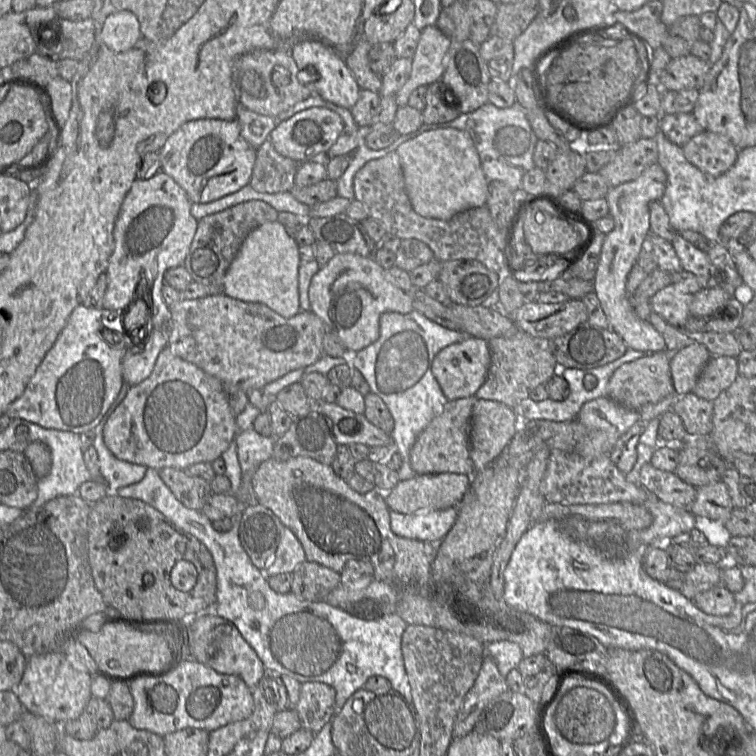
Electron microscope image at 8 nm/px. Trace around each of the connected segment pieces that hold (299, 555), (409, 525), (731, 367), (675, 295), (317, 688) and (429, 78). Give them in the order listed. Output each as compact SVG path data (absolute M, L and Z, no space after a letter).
M283 527L277 549L268 566L261 571L267 577L280 573L292 573L295 567L304 561L306 557L300 541L289 528Z
M457 507L401 514L390 510L390 527L400 537L438 544L453 527Z
M712 356L700 373L691 393L705 400L715 400L738 375L737 359Z
M671 284L650 298L652 312L659 314L672 326L683 328L691 316L689 306L692 302L692 295L681 292Z
M303 682L295 710L301 729L317 733L335 716L335 690L322 682Z
M436 25L421 30L420 39L412 58L412 71L406 83L395 94L398 107L408 105L411 93L419 86L428 86L441 80L446 69L446 56L451 39Z

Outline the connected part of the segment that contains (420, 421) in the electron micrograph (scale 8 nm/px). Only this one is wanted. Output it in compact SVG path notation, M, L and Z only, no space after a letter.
M415 310L408 314L383 313L379 323L380 337L373 344L356 352L352 365L364 376L371 393L384 401L394 418L391 457L394 452L400 454L402 466L396 472L399 480L408 480L417 475L410 465L412 446L448 401L432 373L433 359L443 348L462 341L466 335L445 328Z

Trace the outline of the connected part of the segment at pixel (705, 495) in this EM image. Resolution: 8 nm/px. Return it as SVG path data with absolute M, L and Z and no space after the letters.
M721 481L696 488L696 492L689 509L694 516L724 522L734 510L727 486Z

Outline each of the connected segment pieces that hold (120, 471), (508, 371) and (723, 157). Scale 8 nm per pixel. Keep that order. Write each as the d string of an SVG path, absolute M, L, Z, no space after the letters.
M125 383L99 424L93 429L95 439L92 446L97 451L100 474L102 480L107 484L108 494L115 494L122 487L138 483L143 479L147 470L144 465L118 459L109 451L103 441L103 429L107 420L123 401L129 389L130 386Z
M521 329L512 336L500 336L488 341L491 354L490 367L483 385L475 397L501 402L511 408L529 397L535 387L544 385L558 373L559 365L547 347Z
M704 130L682 147L686 159L703 173L718 177L736 162L739 149L725 136Z

